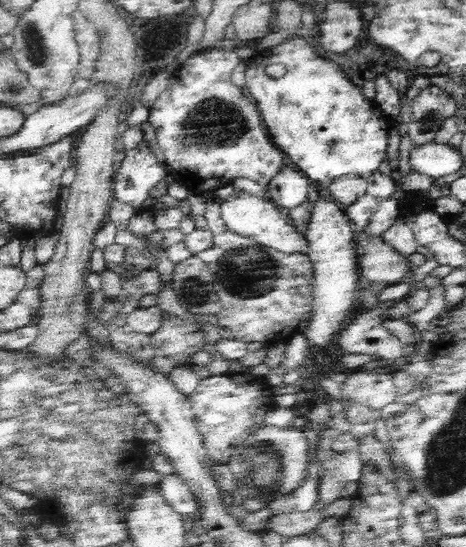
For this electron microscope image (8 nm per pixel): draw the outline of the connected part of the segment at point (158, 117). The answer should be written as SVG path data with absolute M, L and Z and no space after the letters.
M200 50L175 69L169 78L169 86L150 108L146 126L153 132L154 139L164 154L165 166L169 170L167 174L186 186L190 193L213 193L241 176L267 188L270 180L285 166L285 153L272 141L258 108L243 96L241 88L231 80L233 68L241 59L244 57L235 50Z

